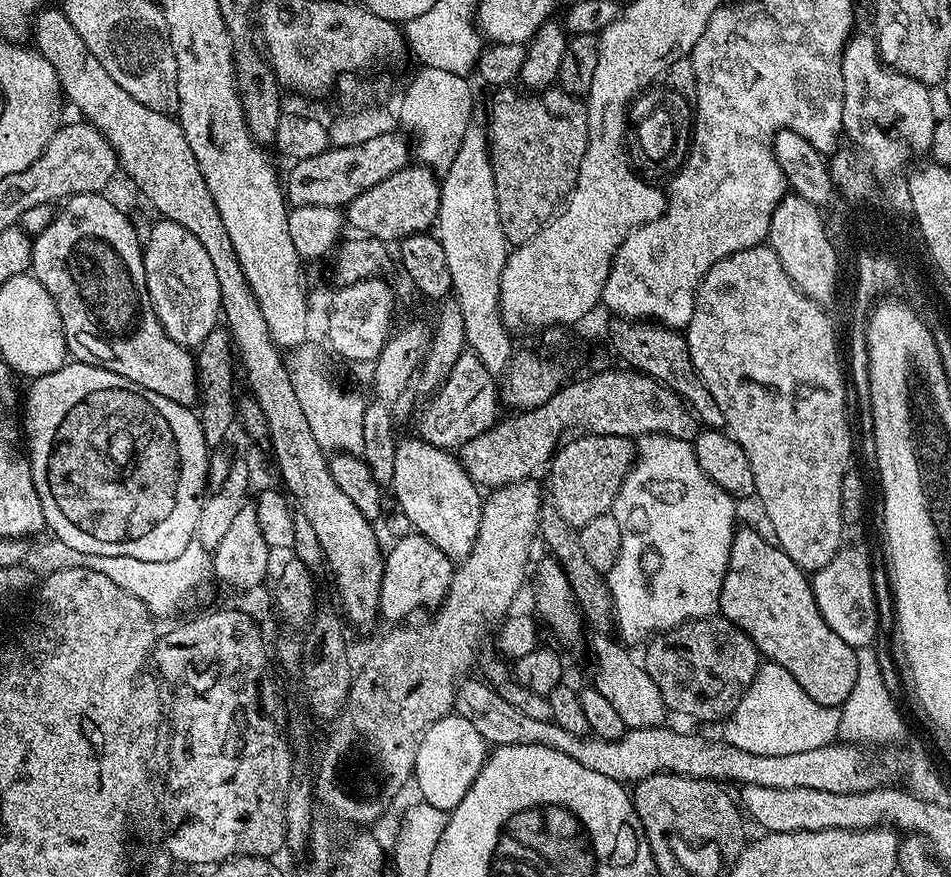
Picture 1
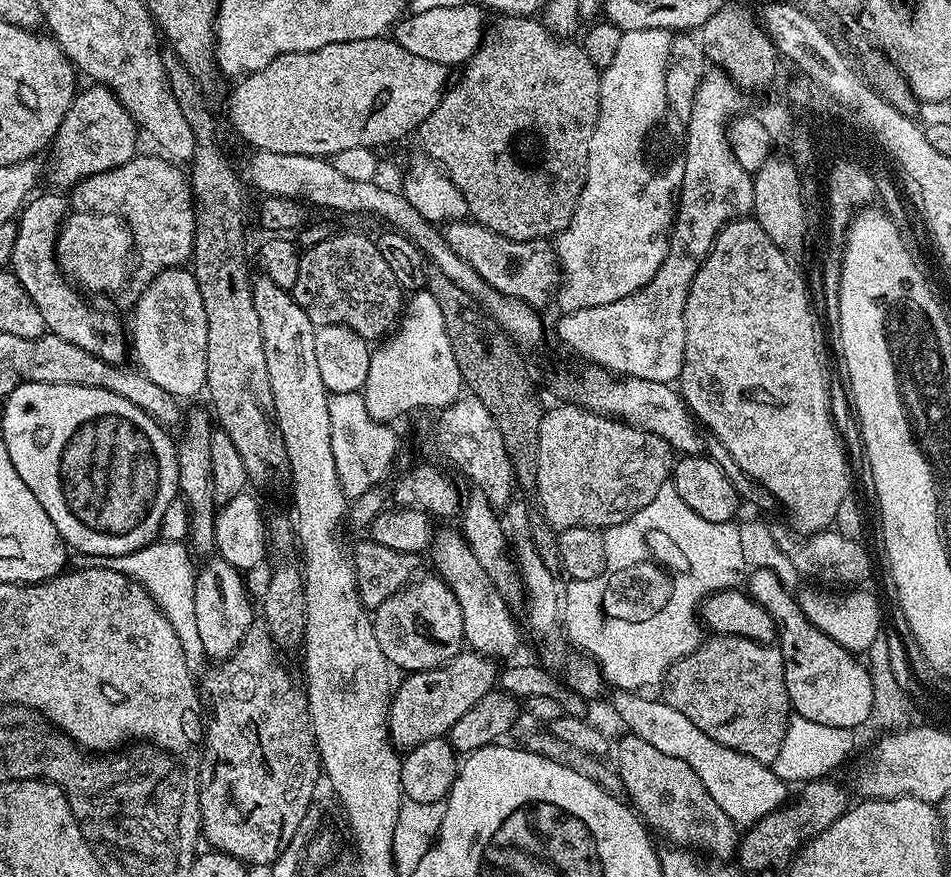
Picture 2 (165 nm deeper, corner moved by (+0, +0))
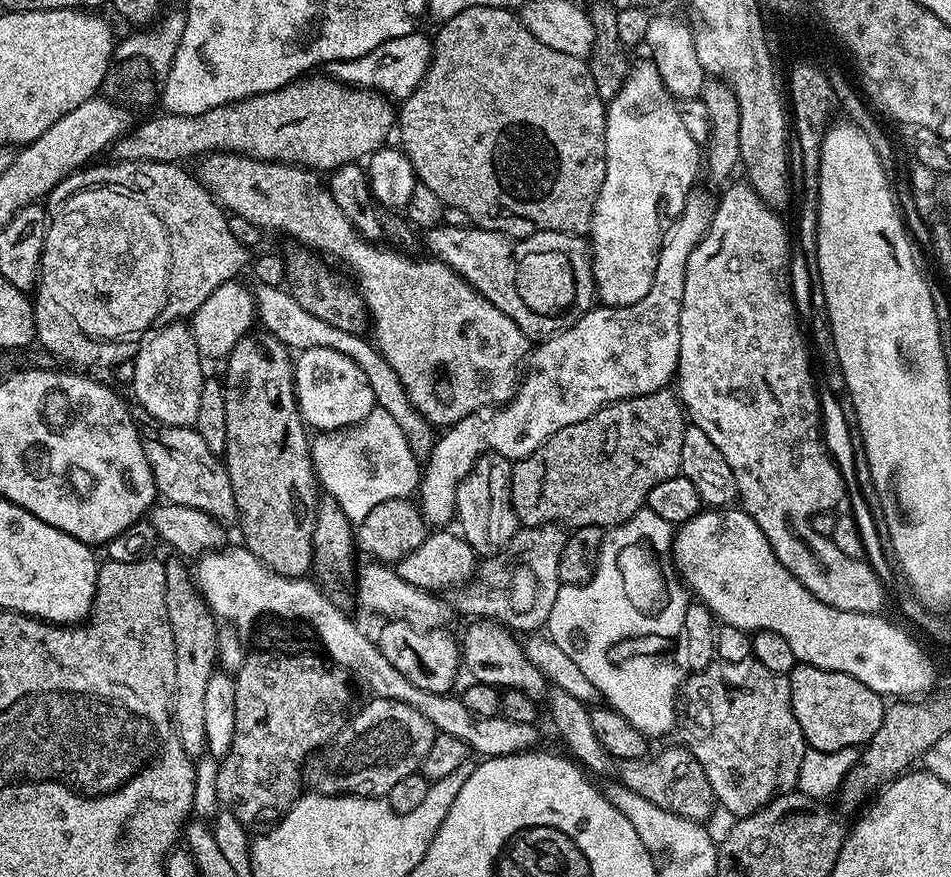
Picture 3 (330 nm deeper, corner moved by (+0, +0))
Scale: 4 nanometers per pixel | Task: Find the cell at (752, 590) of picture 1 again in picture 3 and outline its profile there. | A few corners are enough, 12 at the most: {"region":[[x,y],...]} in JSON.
{"region":[[845,672],[787,678],[809,749],[863,746],[885,697]]}

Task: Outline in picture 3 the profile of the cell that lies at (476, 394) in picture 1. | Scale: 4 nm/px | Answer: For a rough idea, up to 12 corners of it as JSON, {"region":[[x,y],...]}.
{"region":[[487,452],[456,491],[459,535],[487,558],[515,538],[513,461]]}

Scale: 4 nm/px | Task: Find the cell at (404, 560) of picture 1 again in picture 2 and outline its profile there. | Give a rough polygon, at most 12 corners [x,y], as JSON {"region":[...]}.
{"region":[[439,575],[371,613],[382,654],[405,673],[464,644],[462,606]]}

